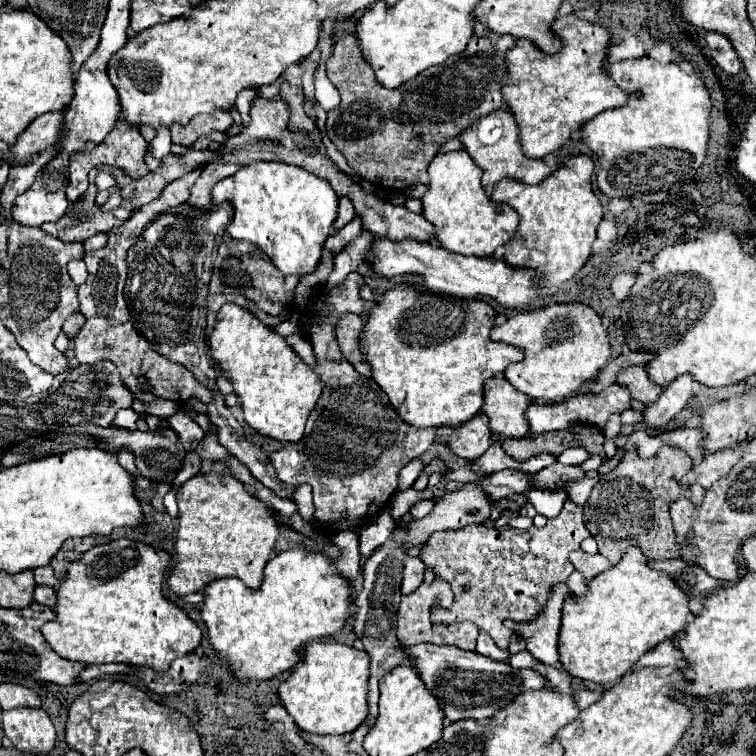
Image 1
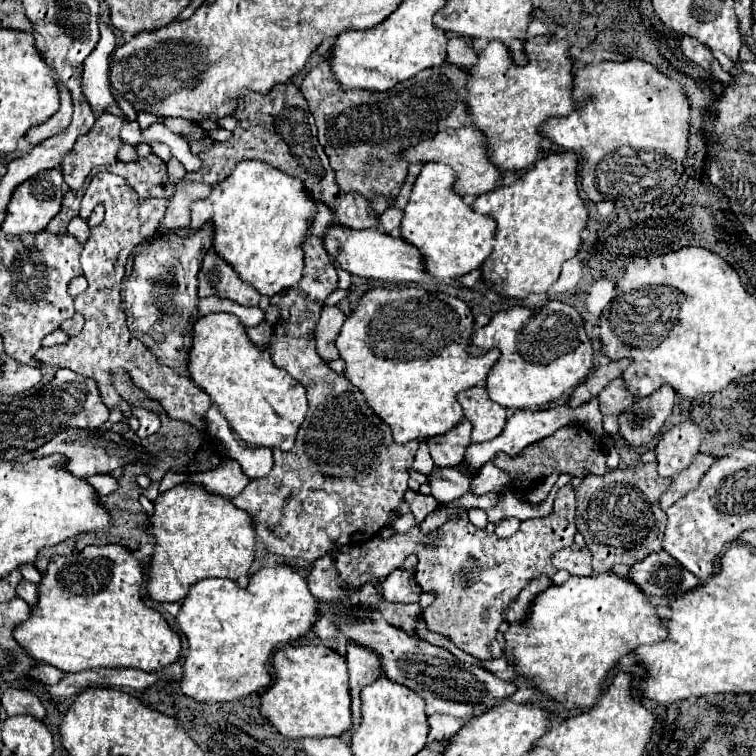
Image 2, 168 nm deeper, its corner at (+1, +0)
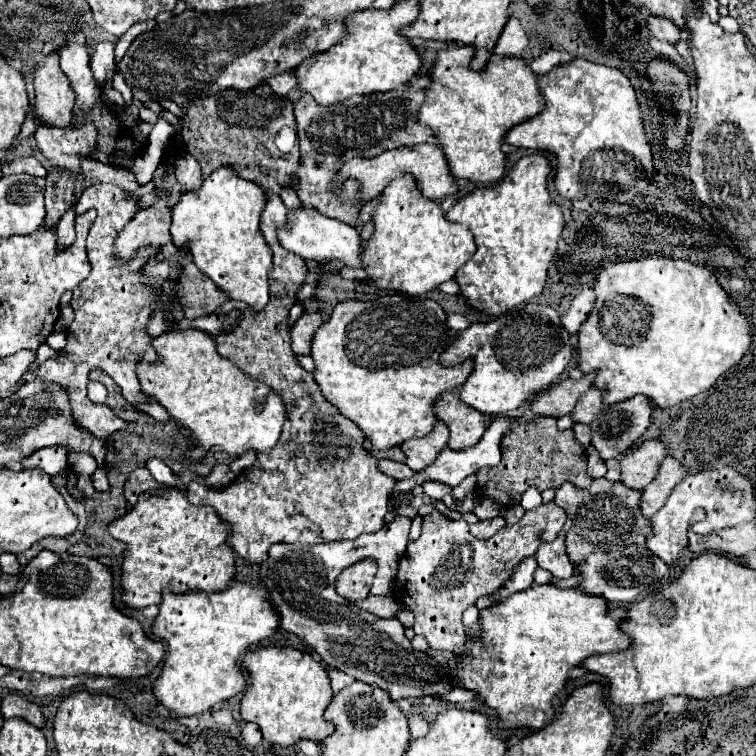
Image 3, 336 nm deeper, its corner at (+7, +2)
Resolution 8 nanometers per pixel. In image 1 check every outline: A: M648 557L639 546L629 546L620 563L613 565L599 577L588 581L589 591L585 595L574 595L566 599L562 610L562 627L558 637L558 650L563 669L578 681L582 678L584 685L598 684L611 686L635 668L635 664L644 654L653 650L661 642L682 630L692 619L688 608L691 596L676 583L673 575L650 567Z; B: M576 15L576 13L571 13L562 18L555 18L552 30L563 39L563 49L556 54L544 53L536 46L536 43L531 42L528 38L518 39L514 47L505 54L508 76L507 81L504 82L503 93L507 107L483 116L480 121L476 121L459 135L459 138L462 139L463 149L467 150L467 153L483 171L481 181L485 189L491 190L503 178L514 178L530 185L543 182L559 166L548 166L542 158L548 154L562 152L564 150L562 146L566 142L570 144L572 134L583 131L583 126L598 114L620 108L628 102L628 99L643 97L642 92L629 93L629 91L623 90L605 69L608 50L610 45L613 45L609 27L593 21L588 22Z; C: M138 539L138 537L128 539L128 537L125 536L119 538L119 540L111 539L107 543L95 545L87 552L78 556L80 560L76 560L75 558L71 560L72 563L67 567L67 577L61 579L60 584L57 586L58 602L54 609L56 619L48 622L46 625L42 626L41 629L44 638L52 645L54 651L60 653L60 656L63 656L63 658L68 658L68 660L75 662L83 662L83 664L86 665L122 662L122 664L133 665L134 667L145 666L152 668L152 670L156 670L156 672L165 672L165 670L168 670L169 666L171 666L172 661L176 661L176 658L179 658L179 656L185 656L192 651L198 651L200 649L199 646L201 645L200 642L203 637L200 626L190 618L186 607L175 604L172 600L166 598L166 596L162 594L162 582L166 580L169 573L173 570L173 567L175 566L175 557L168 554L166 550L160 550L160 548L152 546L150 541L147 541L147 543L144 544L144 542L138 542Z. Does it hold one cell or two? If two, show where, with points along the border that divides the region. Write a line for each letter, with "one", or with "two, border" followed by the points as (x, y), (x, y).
A: one
B: two, border (506, 107), (513, 115), (519, 128), (519, 142), (523, 152), (526, 155), (541, 159)
C: one

